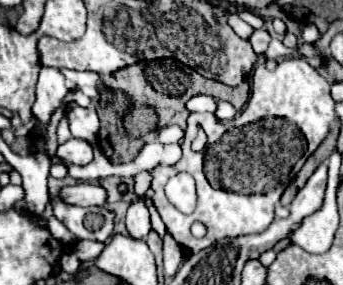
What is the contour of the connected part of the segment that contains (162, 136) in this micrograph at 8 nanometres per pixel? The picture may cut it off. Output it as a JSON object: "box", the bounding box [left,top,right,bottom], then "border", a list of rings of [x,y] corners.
{"box":[159,125,184,143],"border":[[[173,125],[173,127],[163,127],[163,129],[159,131],[159,141],[161,141],[161,143],[175,143],[175,141],[179,141],[183,136],[184,131],[181,131],[177,125]]]}

